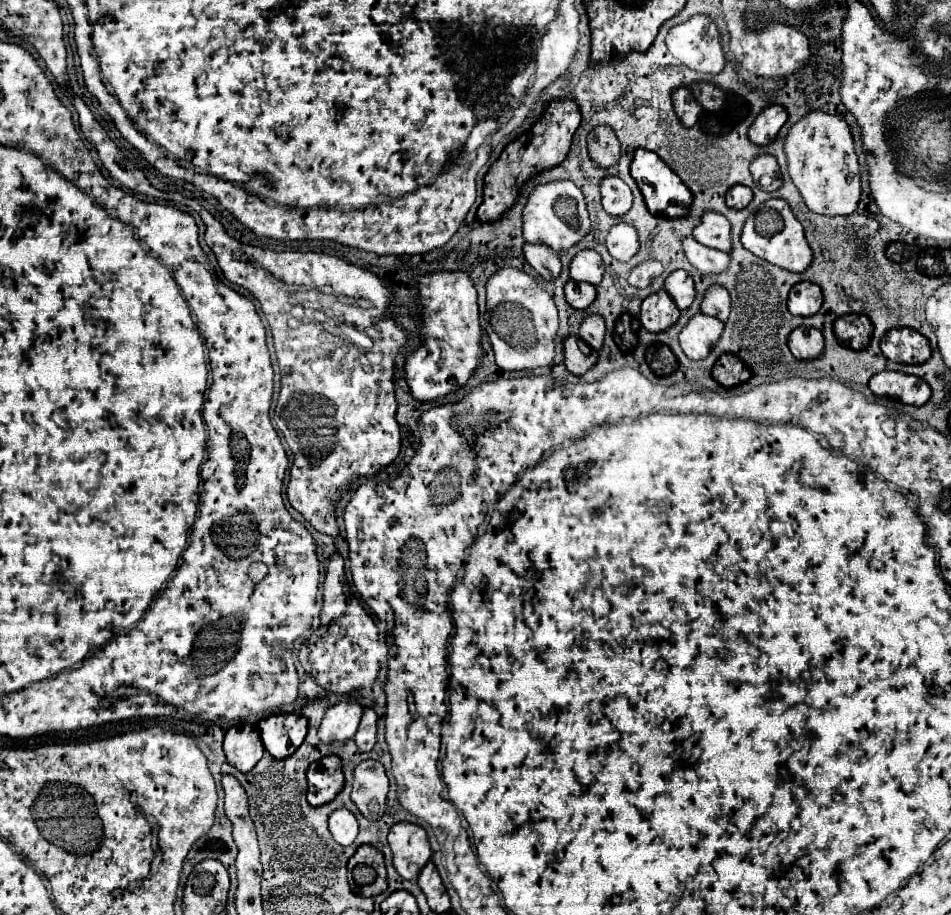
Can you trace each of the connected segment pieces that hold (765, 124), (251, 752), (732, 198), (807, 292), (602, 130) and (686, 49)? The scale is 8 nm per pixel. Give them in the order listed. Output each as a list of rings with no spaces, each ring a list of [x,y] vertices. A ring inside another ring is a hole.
[[[778,104],[764,108],[764,110],[756,116],[754,124],[752,124],[750,130],[748,130],[750,140],[752,140],[754,144],[758,144],[758,146],[770,144],[770,142],[776,138],[776,134],[780,132],[780,128],[784,126],[786,118],[788,118],[786,110],[784,110],[782,106],[778,106]]]
[[[236,724],[224,736],[224,752],[228,764],[240,772],[250,772],[264,754],[260,730],[254,724]]]
[[[744,184],[732,186],[732,188],[728,190],[728,194],[726,194],[726,204],[728,204],[730,208],[736,208],[736,210],[748,206],[750,200],[752,200],[752,190],[750,190],[748,186],[744,186]]]
[[[798,282],[790,290],[788,310],[794,316],[812,316],[822,306],[822,290],[812,282]]]
[[[596,126],[588,134],[590,158],[600,166],[612,166],[620,158],[620,142],[610,126]]]
[[[694,14],[674,26],[666,38],[666,46],[684,66],[696,72],[718,74],[726,64],[720,30],[708,14]]]

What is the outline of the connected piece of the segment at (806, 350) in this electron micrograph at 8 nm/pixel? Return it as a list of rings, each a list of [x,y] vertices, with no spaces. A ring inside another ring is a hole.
[[[798,326],[788,336],[788,348],[800,360],[816,358],[824,350],[824,338],[822,338],[820,330],[812,328],[812,326]]]

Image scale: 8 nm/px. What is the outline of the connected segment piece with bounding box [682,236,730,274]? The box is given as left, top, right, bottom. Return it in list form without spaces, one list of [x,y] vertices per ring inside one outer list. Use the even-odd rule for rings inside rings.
[[[692,236],[682,238],[682,246],[684,246],[684,254],[690,260],[690,264],[696,270],[700,270],[702,274],[718,274],[718,272],[722,272],[722,270],[728,268],[730,258],[728,258],[726,252],[702,246]]]

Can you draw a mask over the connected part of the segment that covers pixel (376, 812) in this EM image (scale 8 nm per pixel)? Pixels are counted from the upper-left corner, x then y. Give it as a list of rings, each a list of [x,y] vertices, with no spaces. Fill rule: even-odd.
[[[364,760],[354,768],[352,802],[368,820],[380,820],[388,794],[388,776],[380,762]]]

